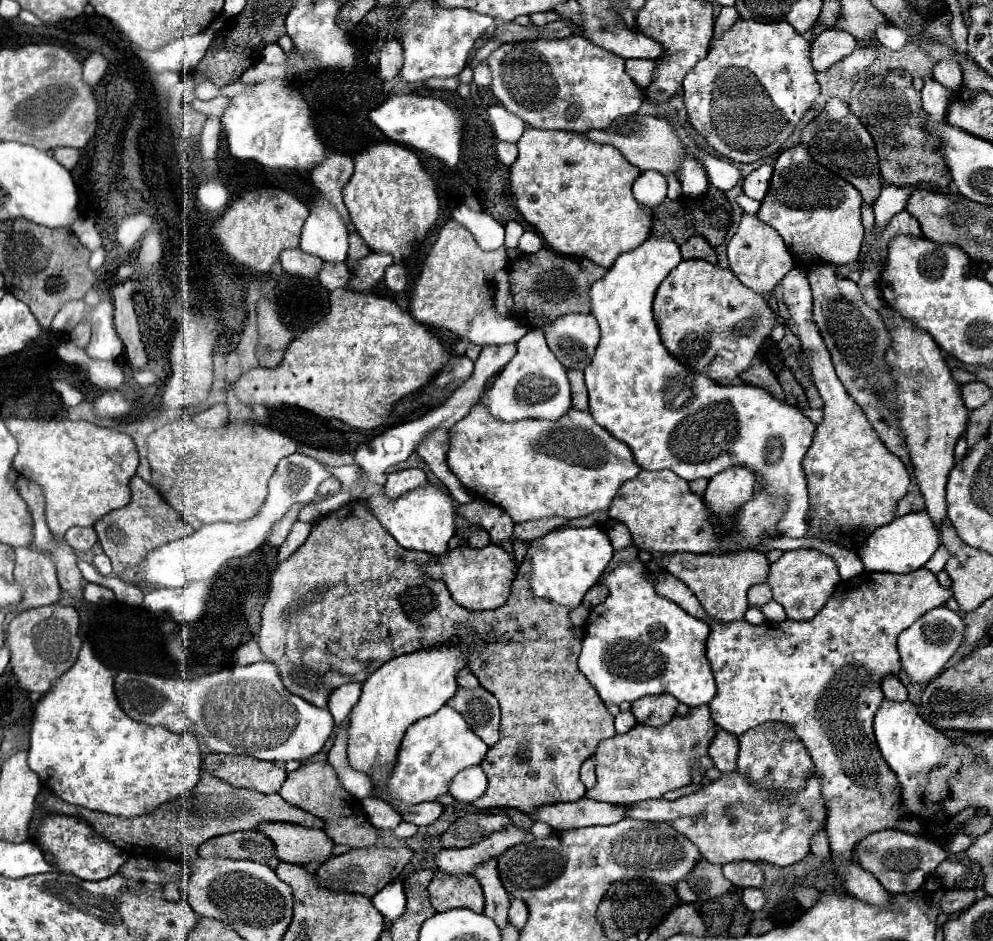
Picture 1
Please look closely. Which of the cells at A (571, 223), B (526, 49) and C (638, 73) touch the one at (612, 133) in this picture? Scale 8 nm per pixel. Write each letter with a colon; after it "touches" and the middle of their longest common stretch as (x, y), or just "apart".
A: touches (616, 148)
B: touches (610, 125)
C: apart

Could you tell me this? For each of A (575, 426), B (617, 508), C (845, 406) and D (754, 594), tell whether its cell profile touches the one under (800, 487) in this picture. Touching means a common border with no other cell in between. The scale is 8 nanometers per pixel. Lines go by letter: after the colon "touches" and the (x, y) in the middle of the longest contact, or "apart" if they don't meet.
A: touches (615, 438)
B: touches (668, 470)
C: touches (806, 482)
D: apart

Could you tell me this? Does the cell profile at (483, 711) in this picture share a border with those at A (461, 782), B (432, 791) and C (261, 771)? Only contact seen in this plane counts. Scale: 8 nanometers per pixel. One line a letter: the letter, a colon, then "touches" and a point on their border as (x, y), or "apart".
A: apart
B: touches (468, 725)
C: apart

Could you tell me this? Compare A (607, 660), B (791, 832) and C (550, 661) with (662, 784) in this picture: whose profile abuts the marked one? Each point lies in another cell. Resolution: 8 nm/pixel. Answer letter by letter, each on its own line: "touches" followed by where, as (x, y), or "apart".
A: touches (699, 706)
B: touches (643, 800)
C: touches (601, 742)

